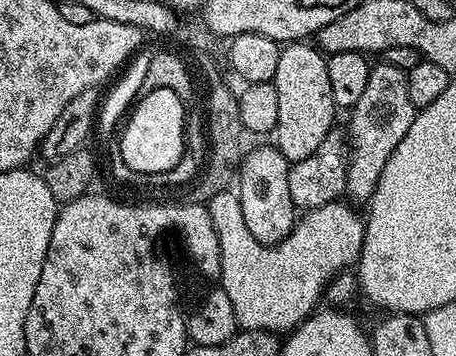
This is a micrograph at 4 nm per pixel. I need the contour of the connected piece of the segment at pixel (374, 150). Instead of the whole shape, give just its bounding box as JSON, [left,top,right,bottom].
[345,64,415,203]

